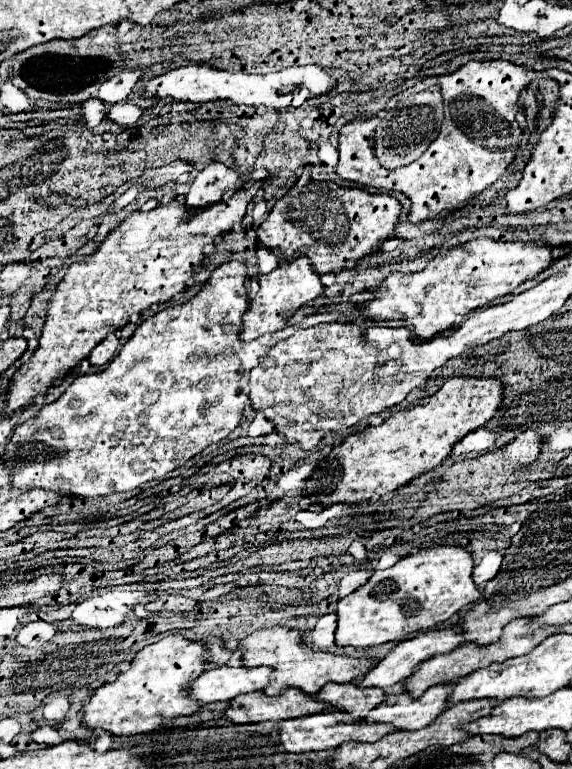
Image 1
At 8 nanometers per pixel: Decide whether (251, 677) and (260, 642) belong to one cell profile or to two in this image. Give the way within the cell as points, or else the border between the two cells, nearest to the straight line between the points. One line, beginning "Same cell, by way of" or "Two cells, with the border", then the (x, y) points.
Two cells, with the border (242, 666), (246, 668), (263, 666), (274, 669), (273, 676), (270, 678), (264, 691)

